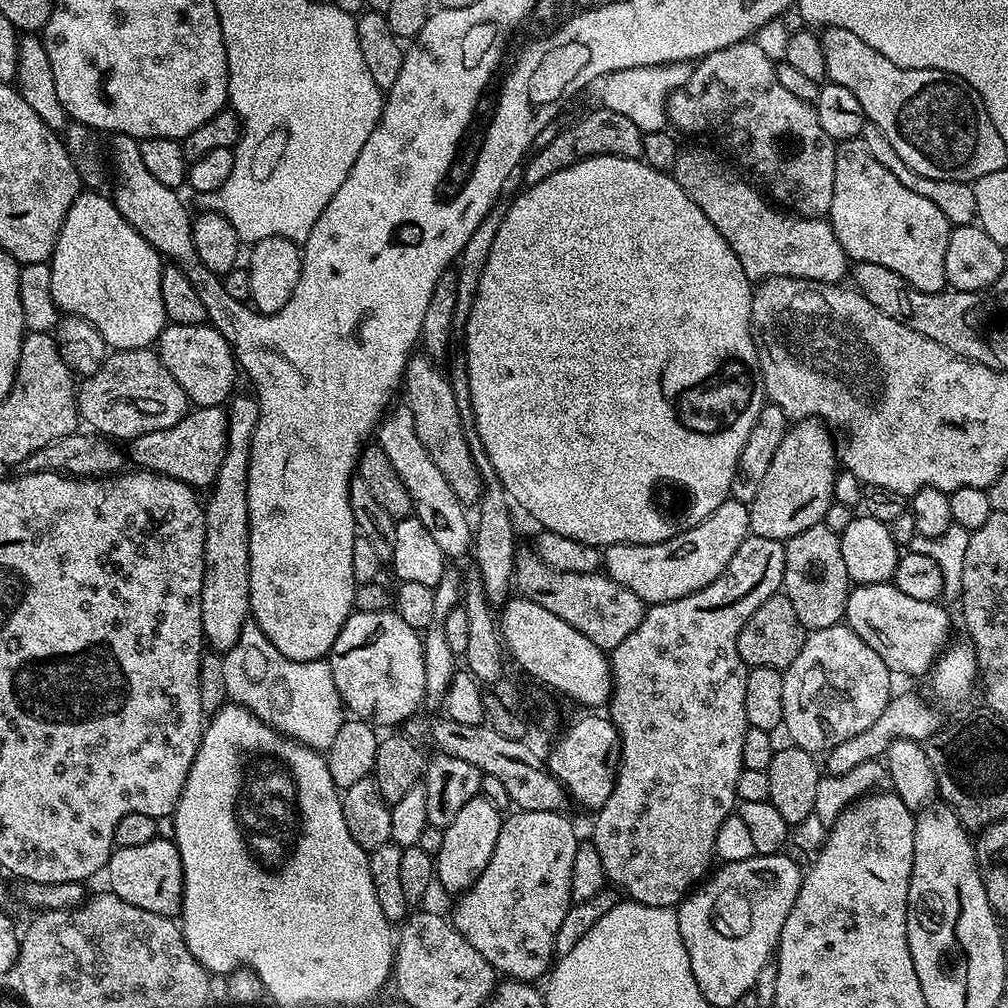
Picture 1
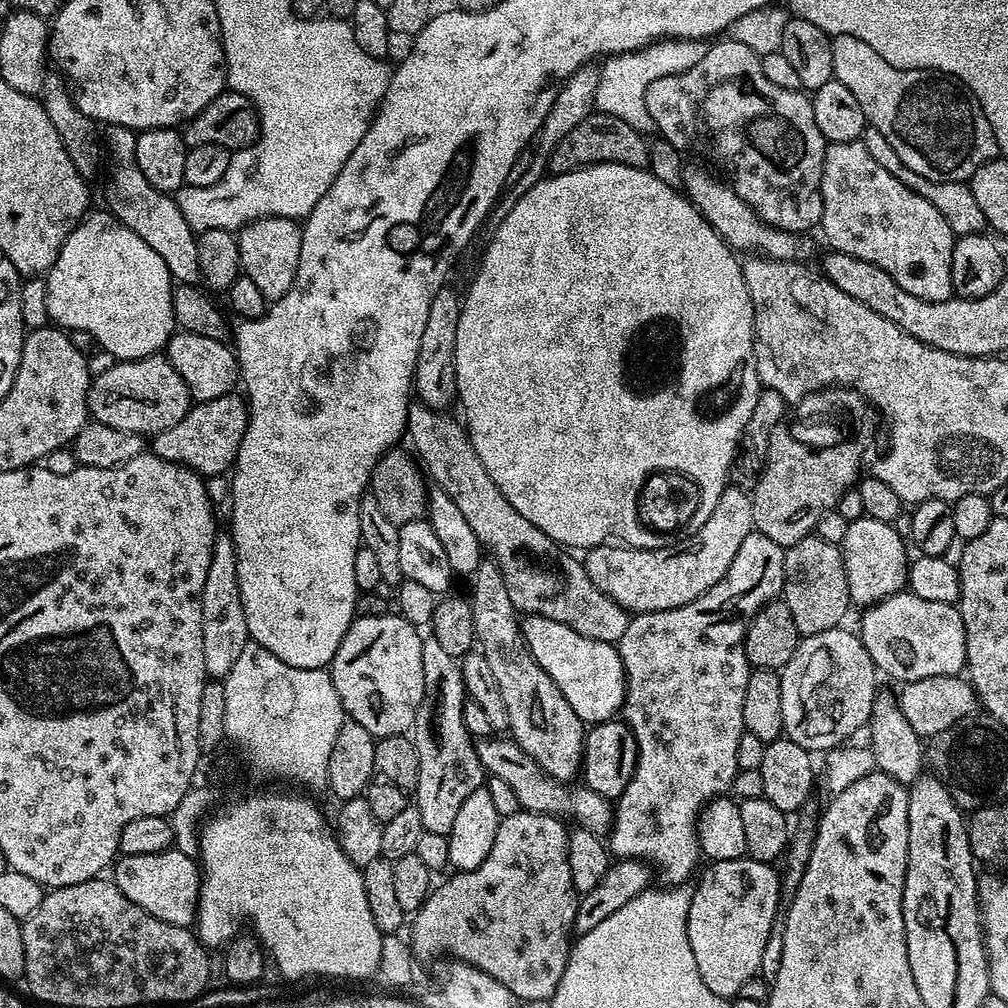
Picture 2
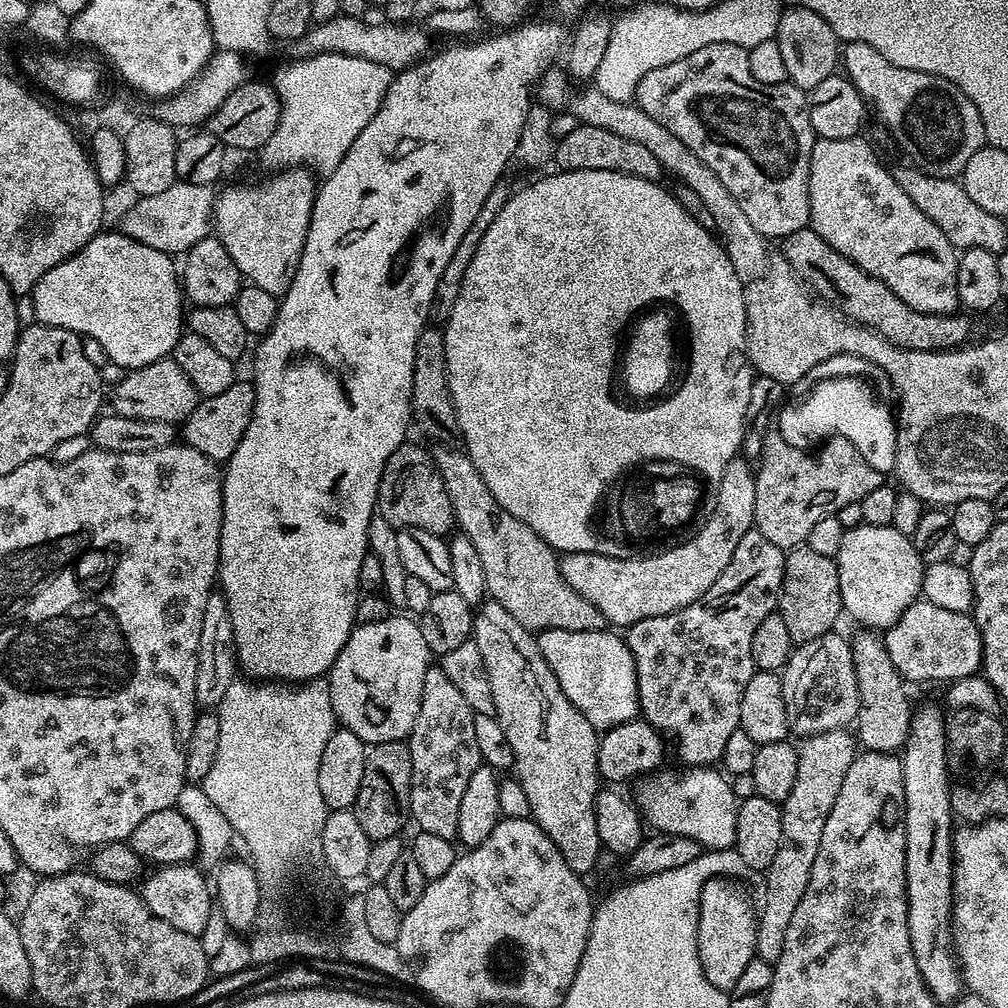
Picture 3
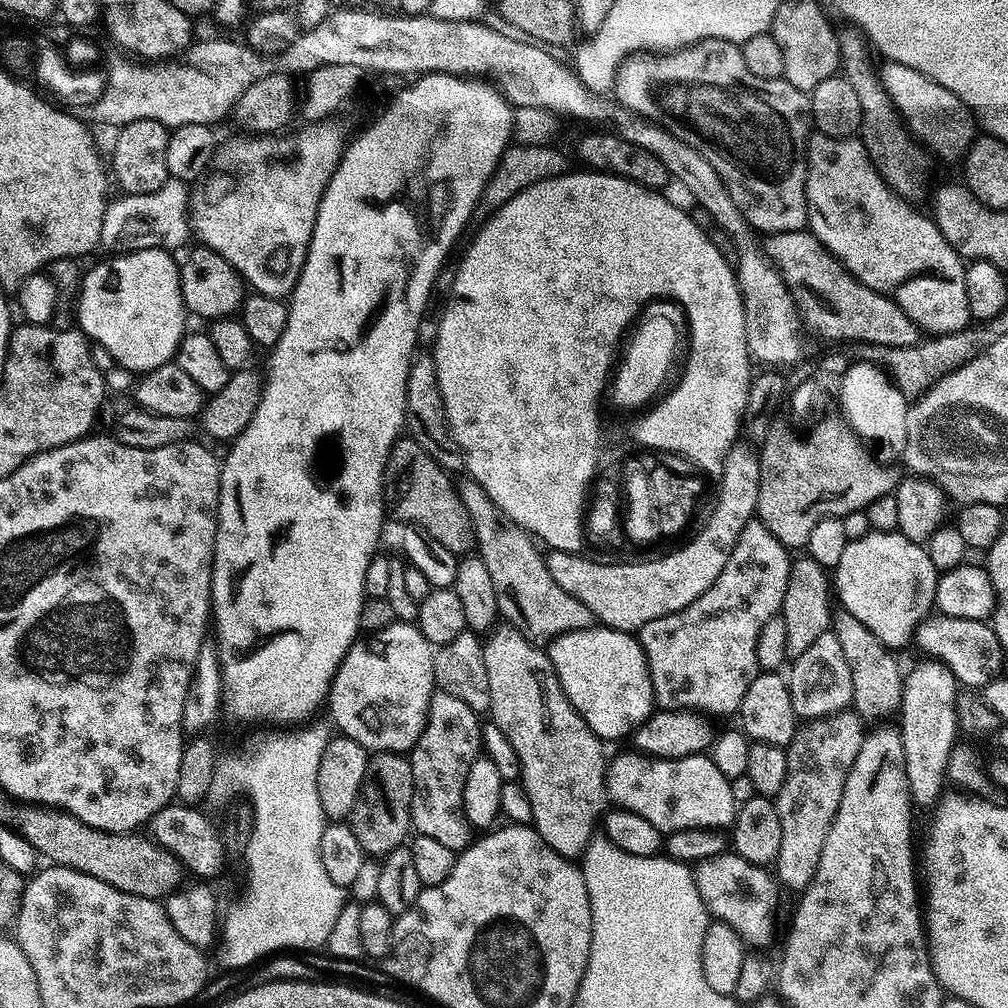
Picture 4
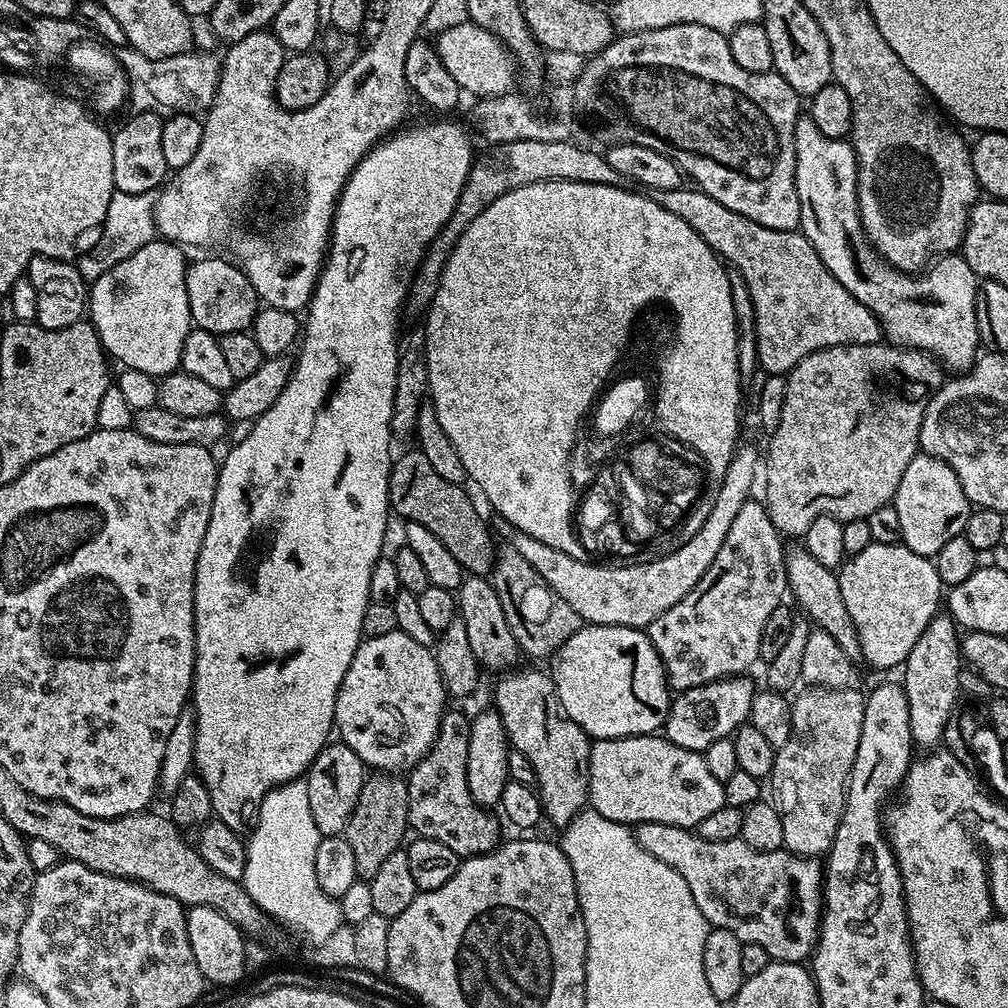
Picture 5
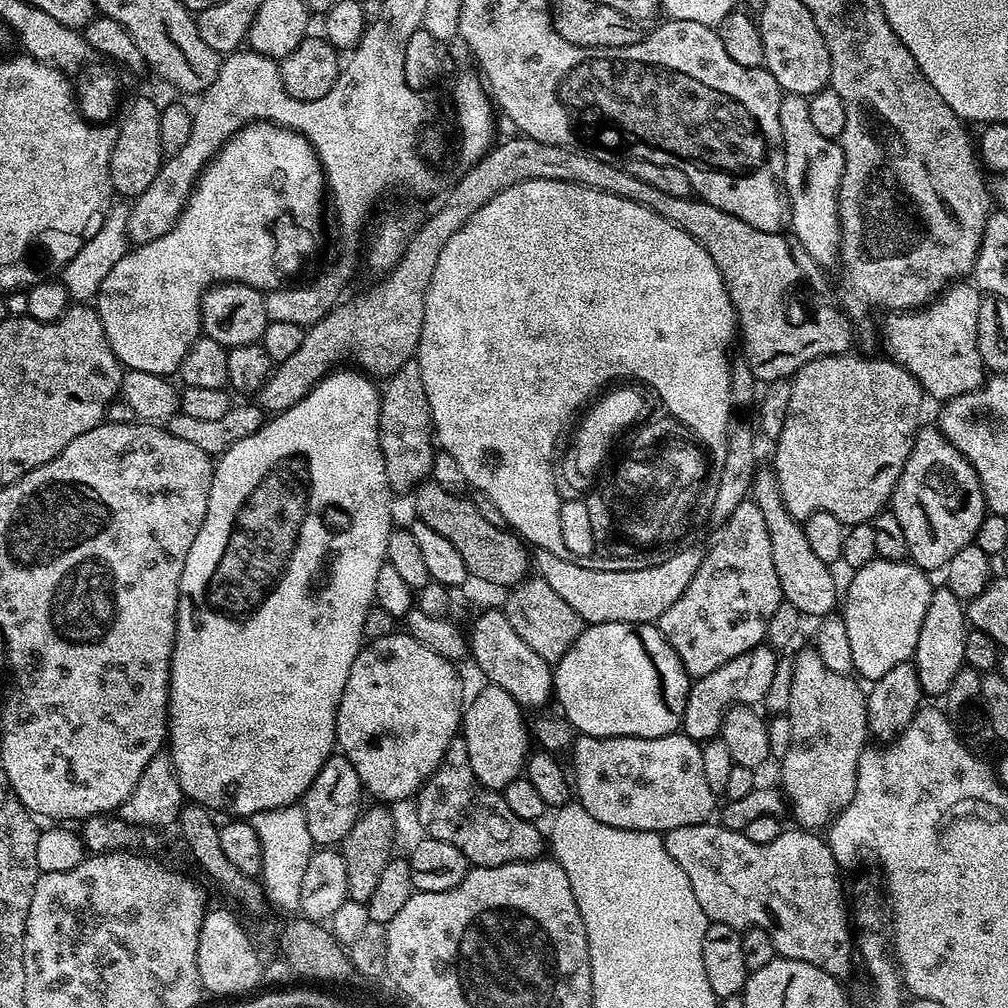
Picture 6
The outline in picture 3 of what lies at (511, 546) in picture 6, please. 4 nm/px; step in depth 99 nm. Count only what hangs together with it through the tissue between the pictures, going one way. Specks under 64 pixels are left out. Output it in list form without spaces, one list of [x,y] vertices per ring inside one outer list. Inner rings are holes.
[[[411,442],[399,444],[394,454],[386,458],[386,466],[378,482],[376,506],[379,516],[386,518],[386,522],[398,530],[417,528],[435,536],[447,537],[456,522],[450,494],[446,494],[446,486],[442,486],[433,453]]]

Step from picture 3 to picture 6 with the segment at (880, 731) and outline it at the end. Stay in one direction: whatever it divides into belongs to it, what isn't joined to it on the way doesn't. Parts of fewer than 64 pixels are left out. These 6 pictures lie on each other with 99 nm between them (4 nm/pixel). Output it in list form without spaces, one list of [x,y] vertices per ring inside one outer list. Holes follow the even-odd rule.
[[[771,470],[757,471],[756,479],[752,481],[750,498],[758,506],[758,510],[762,510],[762,519],[766,522],[766,534],[770,536],[770,555],[774,558],[774,570],[778,574],[778,586],[784,600],[793,604],[805,617],[833,615],[838,608],[833,569],[814,554],[810,541],[806,539],[803,523],[794,519],[786,510],[782,494],[776,485],[776,473]]]

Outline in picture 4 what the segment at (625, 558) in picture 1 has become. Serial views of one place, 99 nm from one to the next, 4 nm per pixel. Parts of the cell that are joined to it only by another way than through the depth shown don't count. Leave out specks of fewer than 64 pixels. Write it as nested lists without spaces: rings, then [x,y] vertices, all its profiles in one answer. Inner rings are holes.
[[[737,442],[730,446],[726,462],[722,462],[722,482],[714,489],[716,501],[711,501],[704,525],[699,534],[680,548],[673,548],[658,560],[637,559],[627,564],[603,564],[576,556],[572,552],[549,551],[544,556],[550,578],[574,594],[586,610],[603,627],[617,628],[619,632],[639,633],[646,622],[674,614],[711,586],[714,578],[722,574],[738,534],[756,516],[760,489],[760,454],[751,443]]]

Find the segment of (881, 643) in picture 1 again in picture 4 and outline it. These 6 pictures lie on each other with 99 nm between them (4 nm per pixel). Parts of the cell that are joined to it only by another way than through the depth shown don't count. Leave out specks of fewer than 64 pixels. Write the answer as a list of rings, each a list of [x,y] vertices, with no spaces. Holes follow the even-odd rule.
[[[933,615],[916,627],[914,644],[924,651],[925,657],[938,659],[945,664],[965,688],[983,689],[985,684],[1001,675],[1000,667],[1006,660],[991,623],[983,620]]]

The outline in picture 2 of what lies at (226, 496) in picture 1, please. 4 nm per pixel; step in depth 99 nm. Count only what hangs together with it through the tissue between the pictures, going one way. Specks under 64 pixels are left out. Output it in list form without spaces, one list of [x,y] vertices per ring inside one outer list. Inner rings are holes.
[[[217,535],[210,558],[210,570],[206,573],[206,587],[202,589],[202,651],[206,654],[206,670],[212,678],[227,676],[230,666],[250,643],[246,614],[242,610],[242,598],[238,594],[238,568],[236,551],[231,535]]]

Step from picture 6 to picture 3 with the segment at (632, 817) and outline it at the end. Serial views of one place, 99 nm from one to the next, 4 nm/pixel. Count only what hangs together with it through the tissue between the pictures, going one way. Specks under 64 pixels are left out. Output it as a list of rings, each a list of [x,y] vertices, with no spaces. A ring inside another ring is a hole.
[[[688,766],[680,770],[684,772],[657,770],[651,774],[645,774],[639,777],[634,784],[636,787],[635,807],[649,825],[653,824],[653,829],[656,832],[669,832],[686,838],[694,838],[704,850],[731,848],[736,843],[738,801],[732,789],[731,779],[723,771],[717,770],[715,772],[716,770],[712,766]]]

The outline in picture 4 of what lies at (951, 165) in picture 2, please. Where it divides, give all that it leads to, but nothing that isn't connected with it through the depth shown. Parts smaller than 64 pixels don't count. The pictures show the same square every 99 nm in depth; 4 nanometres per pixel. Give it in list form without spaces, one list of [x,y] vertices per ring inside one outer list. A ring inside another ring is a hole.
[[[891,62],[879,69],[880,81],[884,84],[886,94],[893,106],[900,113],[901,120],[909,133],[915,136],[933,157],[941,156],[944,160],[959,161],[972,145],[978,128],[974,117],[967,106],[946,86],[938,86],[926,74],[918,74],[918,70],[910,70],[910,66],[902,66]]]

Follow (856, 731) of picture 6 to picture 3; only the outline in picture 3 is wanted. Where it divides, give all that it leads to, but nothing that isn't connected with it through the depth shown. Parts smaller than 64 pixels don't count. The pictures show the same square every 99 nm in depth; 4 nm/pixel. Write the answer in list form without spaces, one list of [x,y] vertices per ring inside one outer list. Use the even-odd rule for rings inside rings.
[[[848,728],[826,730],[822,734],[805,736],[799,741],[798,778],[794,790],[780,805],[782,814],[782,834],[784,843],[778,846],[778,855],[770,862],[767,872],[763,873],[764,905],[759,905],[756,917],[756,955],[755,959],[765,960],[775,966],[782,958],[782,946],[786,942],[786,930],[790,927],[790,918],[806,894],[806,882],[810,882],[810,870],[814,858],[818,858],[818,842],[822,842],[822,829],[826,827],[826,818],[834,810],[834,801],[838,790],[842,790],[842,778],[846,770],[858,755],[858,740]]]

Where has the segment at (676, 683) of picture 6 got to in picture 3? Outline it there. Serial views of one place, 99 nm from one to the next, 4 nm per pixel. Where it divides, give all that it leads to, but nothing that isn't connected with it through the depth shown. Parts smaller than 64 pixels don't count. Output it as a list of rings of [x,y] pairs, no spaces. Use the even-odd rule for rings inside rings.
[[[546,630],[538,639],[542,658],[554,670],[562,694],[597,730],[607,730],[637,719],[640,710],[638,678],[634,658],[627,643],[612,630],[603,632],[575,632],[574,630]]]

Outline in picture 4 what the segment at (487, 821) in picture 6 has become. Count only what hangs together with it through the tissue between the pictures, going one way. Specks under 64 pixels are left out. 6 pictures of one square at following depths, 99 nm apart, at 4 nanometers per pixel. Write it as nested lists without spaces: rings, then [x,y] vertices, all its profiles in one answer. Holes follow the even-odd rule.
[[[433,691],[428,707],[428,717],[424,723],[418,742],[412,747],[412,827],[426,838],[435,838],[442,846],[461,853],[474,839],[474,829],[468,823],[462,802],[464,780],[470,774],[470,766],[482,752],[482,720],[466,702],[444,691]]]

